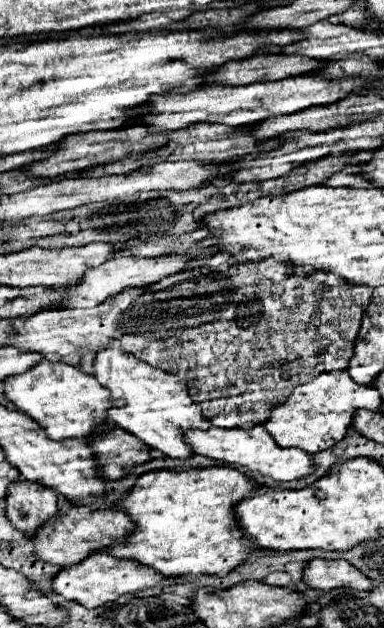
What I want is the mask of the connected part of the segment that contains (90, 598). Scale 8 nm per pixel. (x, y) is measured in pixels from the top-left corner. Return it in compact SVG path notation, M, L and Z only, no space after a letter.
M93 552L83 562L61 570L53 578L53 590L67 600L75 600L75 602L83 604L85 608L99 608L99 606L115 602L121 594L135 594L135 592L153 588L153 586L161 584L161 580L165 580L163 574L155 572L153 568L149 568L133 558L115 558L107 552Z

